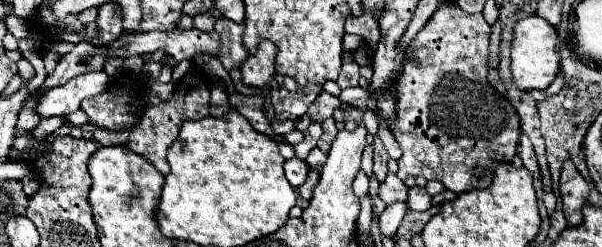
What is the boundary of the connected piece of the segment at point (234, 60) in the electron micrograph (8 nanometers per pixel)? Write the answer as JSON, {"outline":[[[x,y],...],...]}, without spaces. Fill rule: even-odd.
{"outline":[[[220,16],[220,18],[216,18],[214,28],[216,28],[216,32],[222,38],[218,60],[222,62],[222,66],[228,72],[232,72],[234,68],[240,68],[242,62],[248,56],[248,52],[244,50],[244,44],[242,44],[242,30],[244,30],[244,26],[236,24],[236,22],[230,22],[228,18]]]}

